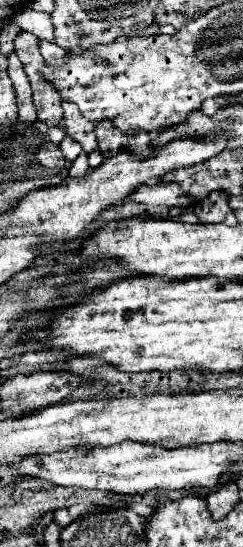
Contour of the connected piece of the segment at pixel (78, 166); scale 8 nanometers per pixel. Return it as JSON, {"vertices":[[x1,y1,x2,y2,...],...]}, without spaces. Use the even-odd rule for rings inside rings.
{"vertices":[[82,153,80,154,72,163,71,167,68,169,68,175,73,178,80,178,84,176,88,169,88,154]]}

